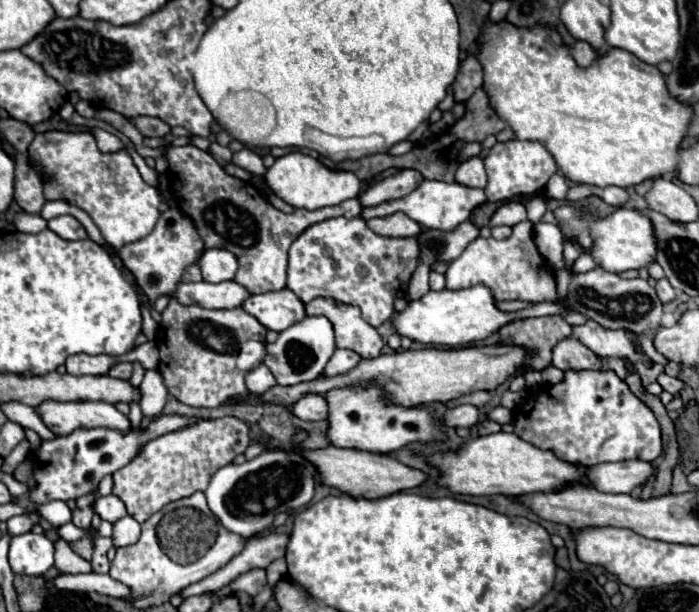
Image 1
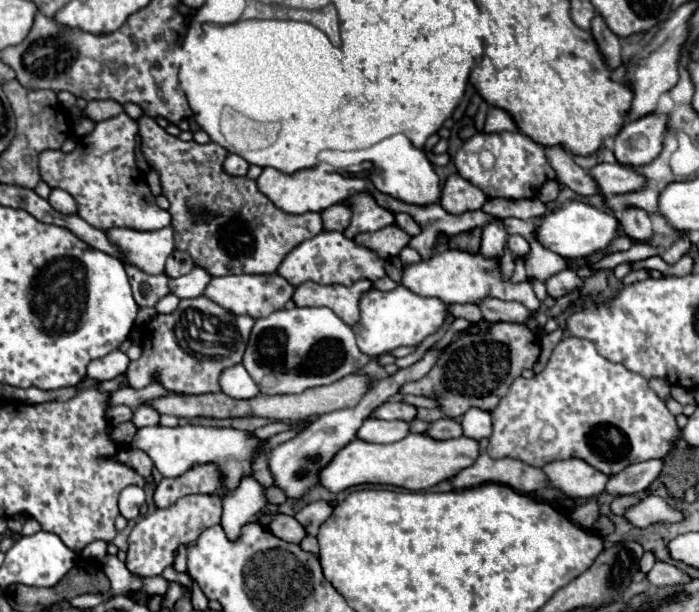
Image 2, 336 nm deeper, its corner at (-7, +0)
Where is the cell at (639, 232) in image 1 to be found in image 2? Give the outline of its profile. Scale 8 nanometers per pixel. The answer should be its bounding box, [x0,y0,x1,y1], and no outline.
[537,200,621,258]

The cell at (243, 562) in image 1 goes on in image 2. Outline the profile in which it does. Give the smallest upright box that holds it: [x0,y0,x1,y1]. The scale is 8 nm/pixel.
[295,502,331,536]

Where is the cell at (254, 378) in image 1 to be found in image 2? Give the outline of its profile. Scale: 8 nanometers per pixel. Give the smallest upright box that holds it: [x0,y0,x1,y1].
[221,364,259,398]

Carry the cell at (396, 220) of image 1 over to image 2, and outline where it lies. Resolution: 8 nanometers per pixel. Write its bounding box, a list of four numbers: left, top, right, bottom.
[355,224,411,258]

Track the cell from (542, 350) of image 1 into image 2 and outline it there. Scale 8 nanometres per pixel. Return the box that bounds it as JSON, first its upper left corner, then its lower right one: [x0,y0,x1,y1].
[401,322,539,420]

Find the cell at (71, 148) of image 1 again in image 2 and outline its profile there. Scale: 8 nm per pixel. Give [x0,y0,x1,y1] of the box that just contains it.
[39,112,171,230]

